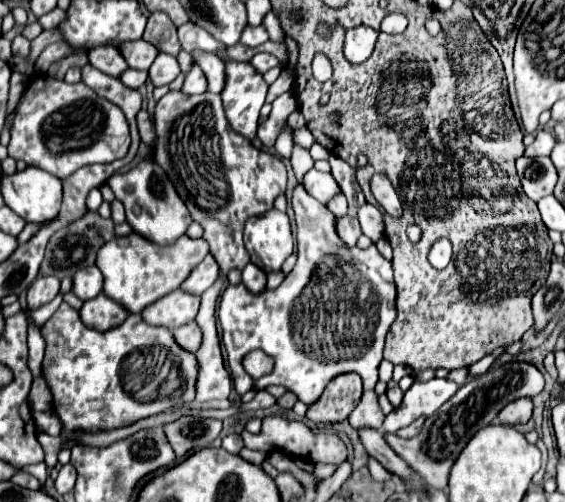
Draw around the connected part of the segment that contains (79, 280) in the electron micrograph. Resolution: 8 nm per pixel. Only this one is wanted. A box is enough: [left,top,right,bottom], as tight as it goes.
[72,265,104,301]

